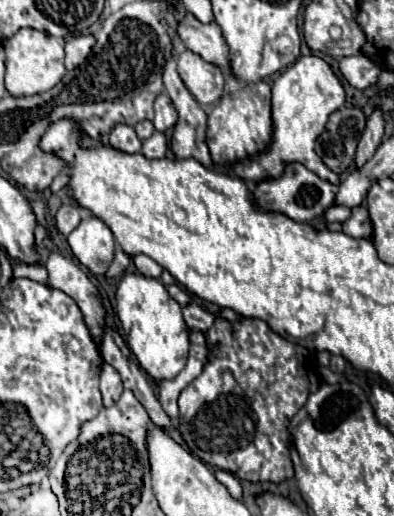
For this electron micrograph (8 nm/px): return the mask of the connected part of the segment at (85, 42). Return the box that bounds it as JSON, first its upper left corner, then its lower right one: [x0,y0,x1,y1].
[64,35,96,71]

